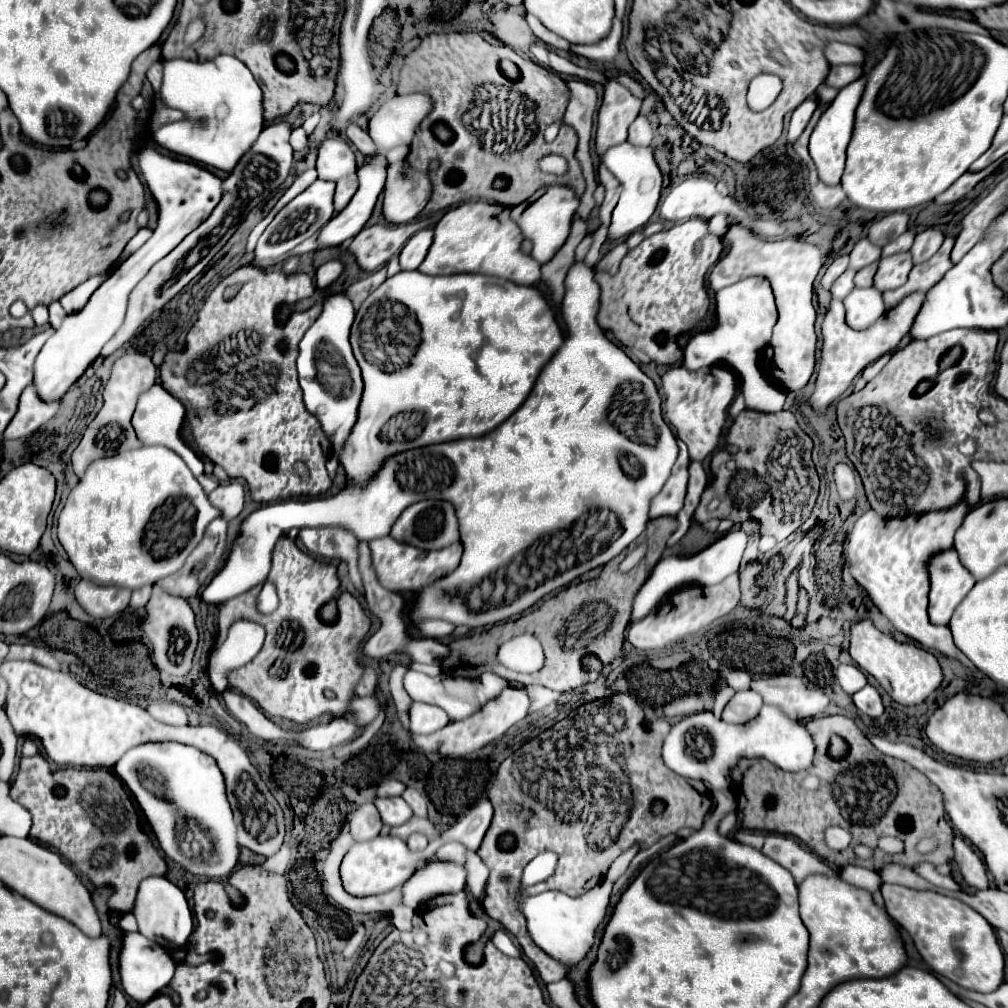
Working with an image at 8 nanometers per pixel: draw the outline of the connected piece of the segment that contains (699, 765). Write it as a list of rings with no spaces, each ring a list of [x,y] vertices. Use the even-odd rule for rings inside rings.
[[[763,706],[761,714],[757,718],[753,718],[751,722],[741,724],[741,726],[727,724],[721,718],[717,718],[713,712],[693,714],[693,716],[683,718],[681,722],[677,722],[671,728],[671,732],[663,744],[665,764],[673,772],[677,772],[679,776],[705,782],[705,786],[709,790],[727,788],[729,786],[729,774],[739,764],[741,758],[767,758],[769,762],[773,762],[781,770],[801,772],[813,764],[813,754],[815,754],[815,742],[813,742],[813,736],[809,734],[809,730],[805,728],[805,724],[801,720],[789,718],[777,706]],[[691,730],[705,730],[707,734],[711,734],[713,754],[709,758],[701,760],[701,758],[687,754],[687,734]]]

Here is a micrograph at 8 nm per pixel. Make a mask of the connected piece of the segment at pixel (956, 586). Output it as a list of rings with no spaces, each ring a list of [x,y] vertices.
[[[957,550],[937,552],[927,566],[929,572],[929,618],[933,624],[949,624],[953,610],[975,586],[975,578],[959,562]]]

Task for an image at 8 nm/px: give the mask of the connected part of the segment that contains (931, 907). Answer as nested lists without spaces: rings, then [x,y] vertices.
[[[883,884],[881,894],[889,916],[909,932],[917,952],[937,974],[967,990],[983,994],[997,990],[1003,982],[1005,958],[991,924],[977,910],[953,896],[931,890],[911,890],[897,884]]]

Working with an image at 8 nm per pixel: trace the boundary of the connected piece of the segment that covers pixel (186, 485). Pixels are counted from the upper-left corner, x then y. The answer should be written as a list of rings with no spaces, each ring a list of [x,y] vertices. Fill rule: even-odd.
[[[141,446],[133,452],[111,456],[109,460],[97,460],[87,468],[85,476],[69,492],[65,508],[59,514],[59,542],[81,578],[99,586],[125,586],[135,590],[145,584],[155,584],[161,580],[161,576],[177,572],[183,566],[185,556],[189,556],[189,550],[193,550],[203,538],[209,522],[221,516],[223,510],[209,502],[201,484],[173,450],[165,446]],[[171,496],[183,496],[187,502],[187,506],[181,506],[181,512],[165,516],[163,524],[159,526],[165,530],[161,536],[171,534],[171,540],[175,540],[175,550],[173,556],[165,554],[167,558],[153,560],[155,542],[145,538],[149,532],[147,524],[153,522],[155,508],[163,506]],[[181,548],[185,548],[185,554]]]

